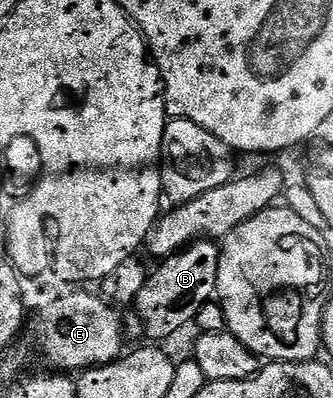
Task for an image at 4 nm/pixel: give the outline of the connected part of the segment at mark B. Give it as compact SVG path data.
M198 240L170 254L158 265L161 266L158 270L154 269L150 273L135 303L137 318L149 337L146 339L169 338L196 319L197 309L211 301L217 293L220 255L221 248L216 241Z

